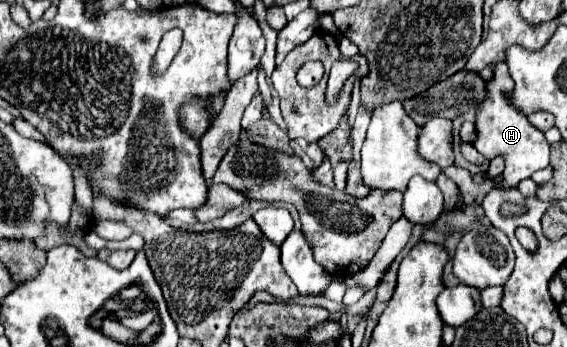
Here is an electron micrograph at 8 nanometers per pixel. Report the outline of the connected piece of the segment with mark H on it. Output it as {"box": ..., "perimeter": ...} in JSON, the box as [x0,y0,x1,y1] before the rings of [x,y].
{"box":[472,60,550,188],"perimeter":[[[496,60],[492,78],[486,80],[486,92],[488,96],[478,104],[476,110],[476,138],[472,146],[488,160],[494,160],[496,156],[504,156],[504,174],[502,184],[496,184],[496,188],[514,188],[522,180],[530,178],[536,170],[542,170],[548,166],[550,158],[550,144],[546,142],[544,134],[534,128],[528,118],[512,108],[512,104],[504,98],[504,92],[514,88],[514,80],[510,80],[510,74],[506,72],[504,60]]]}

